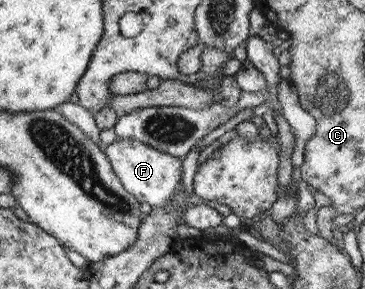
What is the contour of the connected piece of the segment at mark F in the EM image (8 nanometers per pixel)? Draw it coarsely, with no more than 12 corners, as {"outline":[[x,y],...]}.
{"outline":[[116,138],[104,151],[124,190],[166,207],[182,159]]}

